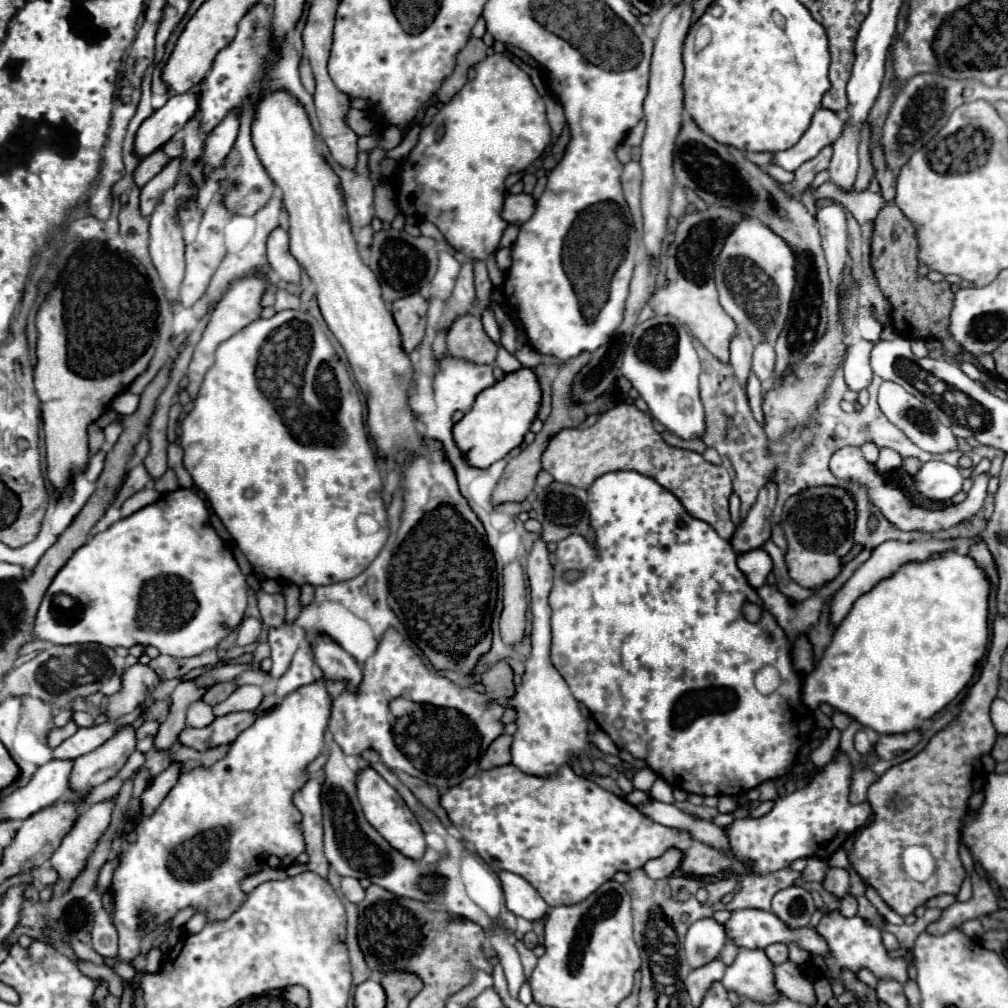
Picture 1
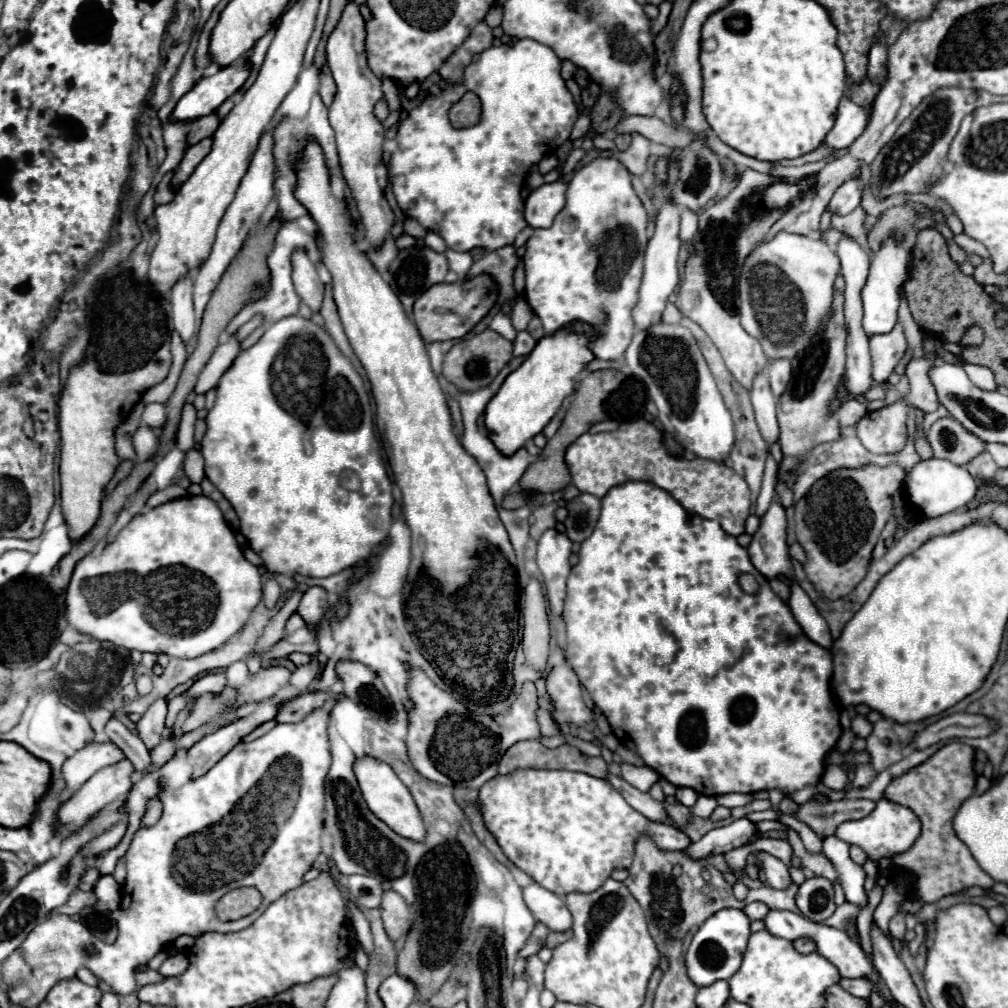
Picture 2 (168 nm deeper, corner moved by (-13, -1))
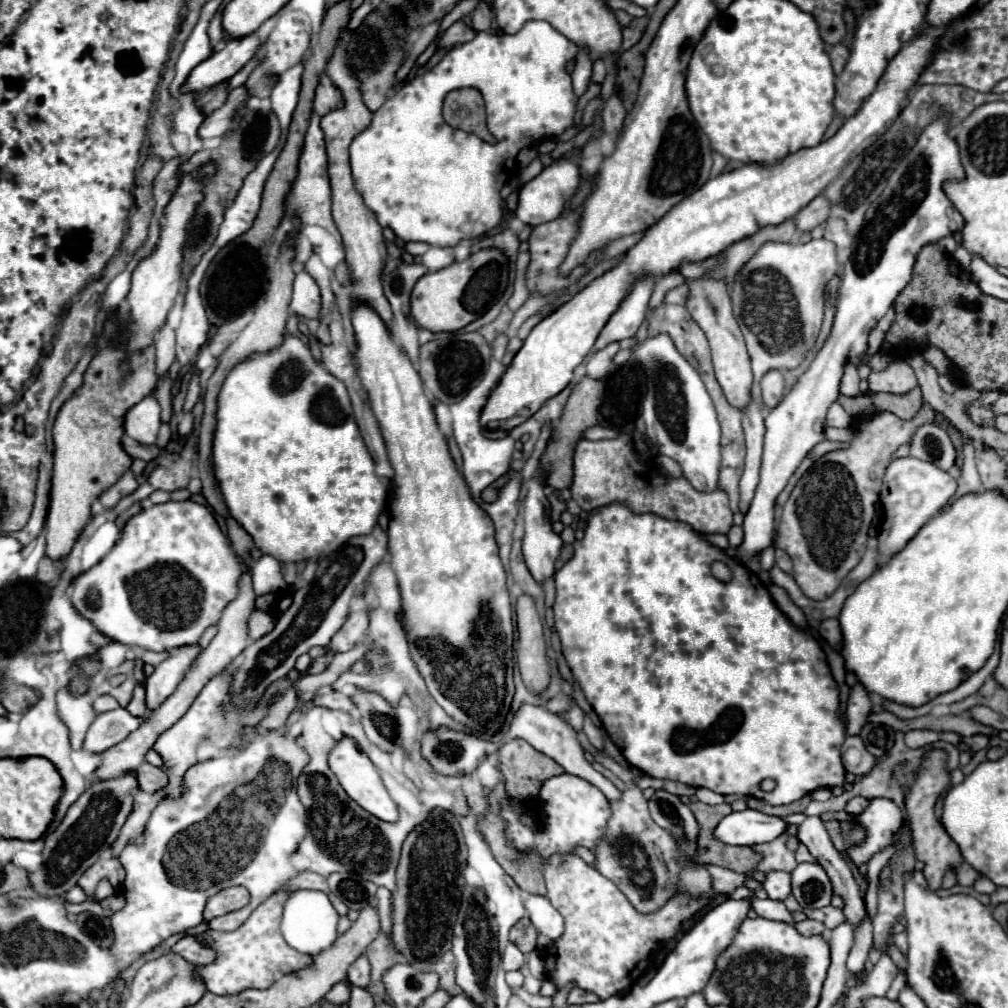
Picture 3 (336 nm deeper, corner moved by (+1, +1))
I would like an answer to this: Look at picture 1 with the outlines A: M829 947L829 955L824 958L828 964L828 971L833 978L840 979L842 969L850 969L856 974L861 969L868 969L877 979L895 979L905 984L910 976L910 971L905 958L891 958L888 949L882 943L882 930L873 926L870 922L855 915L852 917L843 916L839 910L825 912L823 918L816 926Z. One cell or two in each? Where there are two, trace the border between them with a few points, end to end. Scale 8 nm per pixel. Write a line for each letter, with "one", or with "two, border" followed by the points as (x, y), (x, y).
A: one

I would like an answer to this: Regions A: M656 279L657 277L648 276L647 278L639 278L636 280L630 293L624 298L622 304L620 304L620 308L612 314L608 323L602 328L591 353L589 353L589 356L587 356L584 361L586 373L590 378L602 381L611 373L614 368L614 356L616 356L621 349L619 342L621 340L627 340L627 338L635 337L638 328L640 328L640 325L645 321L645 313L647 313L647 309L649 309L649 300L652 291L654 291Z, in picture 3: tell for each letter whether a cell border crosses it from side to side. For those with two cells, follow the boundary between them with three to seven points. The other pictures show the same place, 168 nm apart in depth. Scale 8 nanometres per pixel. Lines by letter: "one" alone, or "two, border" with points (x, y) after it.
A: two, border (618, 343), (613, 341), (591, 353)

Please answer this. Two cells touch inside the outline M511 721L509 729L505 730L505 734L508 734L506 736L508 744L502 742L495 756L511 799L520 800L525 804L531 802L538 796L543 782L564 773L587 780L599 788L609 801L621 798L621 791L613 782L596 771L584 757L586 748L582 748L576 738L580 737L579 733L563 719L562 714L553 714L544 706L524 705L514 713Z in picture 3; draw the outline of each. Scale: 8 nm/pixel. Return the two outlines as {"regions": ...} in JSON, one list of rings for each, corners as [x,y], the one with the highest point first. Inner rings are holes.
{"regions":[[[[524,705],[514,713],[511,721],[509,729],[505,730],[505,734],[508,734],[506,738],[523,738],[535,750],[543,752],[558,763],[559,766],[562,766],[565,773],[583,778],[596,786],[596,788],[599,788],[609,801],[617,801],[621,798],[621,791],[614,786],[613,782],[607,776],[596,771],[593,765],[584,757],[586,748],[582,748],[578,738],[576,738],[580,737],[579,733],[571,727],[569,722],[563,719],[562,714],[553,714],[548,709],[545,709],[544,706]]],[[[514,738],[506,740],[508,744],[500,744],[496,753],[497,766],[504,776],[505,788],[511,799],[520,800],[522,803],[531,802],[535,799],[543,782],[561,776],[565,773],[562,766],[559,766],[552,758],[549,758],[543,752],[535,750],[530,743],[523,738]]]]}

